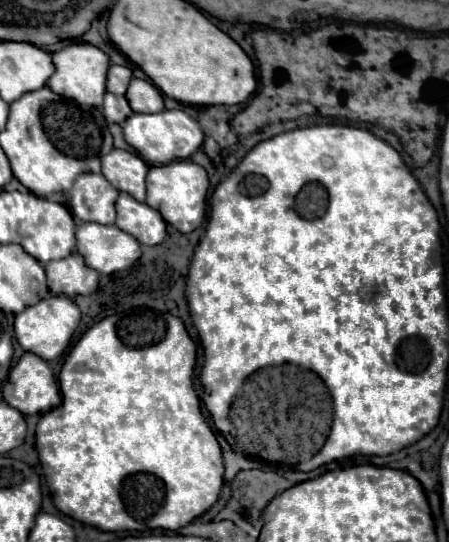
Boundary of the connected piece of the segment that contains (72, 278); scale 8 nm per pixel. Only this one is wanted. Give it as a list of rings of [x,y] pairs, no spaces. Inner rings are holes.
[[[71,253],[59,261],[49,261],[45,265],[45,273],[47,285],[55,295],[89,295],[99,283],[99,273],[85,267],[85,261],[79,253]]]

